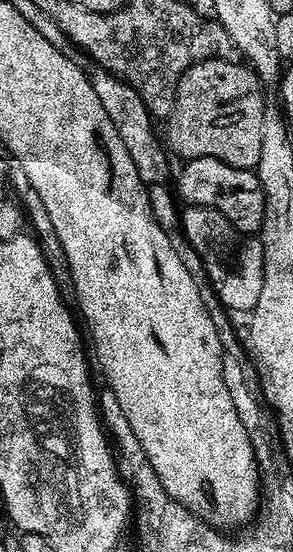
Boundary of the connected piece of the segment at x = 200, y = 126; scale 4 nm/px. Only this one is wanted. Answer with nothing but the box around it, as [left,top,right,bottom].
[167,58,267,169]

